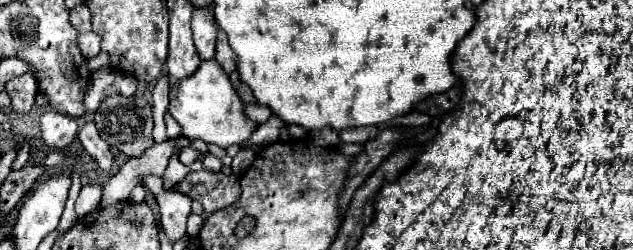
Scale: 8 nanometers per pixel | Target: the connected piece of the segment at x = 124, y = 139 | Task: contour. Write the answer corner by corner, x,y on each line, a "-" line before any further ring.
120,93
106,95
102,105
98,107
98,113
94,115
94,123
100,129
100,137
108,145
117,147
129,158
141,157
142,153
154,145
154,139
152,139
152,127
154,127
152,101
144,95
130,95
130,97
124,97

